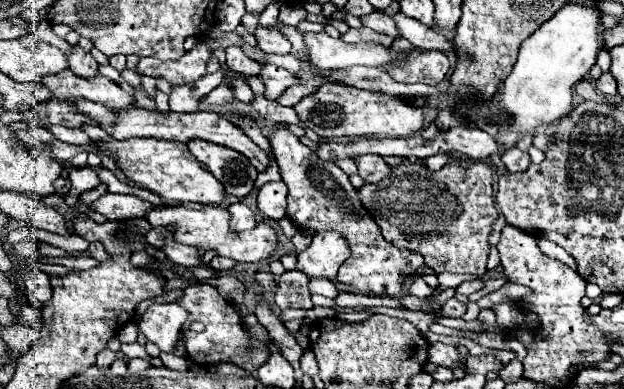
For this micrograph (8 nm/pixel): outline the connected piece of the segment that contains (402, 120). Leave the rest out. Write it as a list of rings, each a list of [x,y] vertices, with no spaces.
[[[323,84],[313,94],[305,96],[293,106],[303,128],[313,130],[321,138],[341,138],[341,136],[359,136],[359,138],[405,138],[423,130],[425,112],[399,100],[399,96],[383,96],[379,92],[355,90],[347,84]]]

